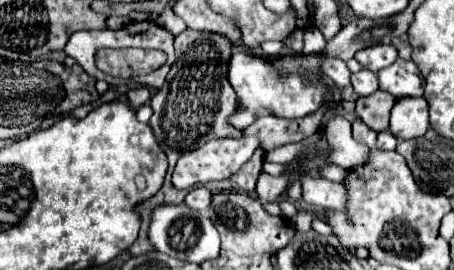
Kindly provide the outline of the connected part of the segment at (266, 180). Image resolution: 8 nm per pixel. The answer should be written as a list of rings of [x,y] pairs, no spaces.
[[[290,165],[290,171],[288,171],[284,177],[272,177],[272,175],[268,175],[268,173],[262,173],[262,175],[258,177],[258,185],[256,185],[256,193],[258,193],[260,203],[276,201],[278,195],[286,191],[292,173],[296,173],[296,171],[294,171],[294,165]]]

